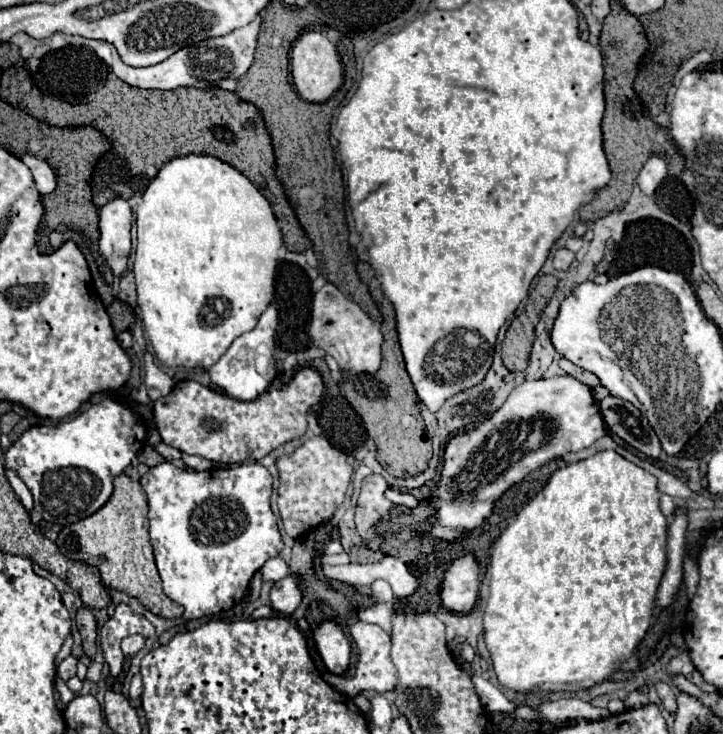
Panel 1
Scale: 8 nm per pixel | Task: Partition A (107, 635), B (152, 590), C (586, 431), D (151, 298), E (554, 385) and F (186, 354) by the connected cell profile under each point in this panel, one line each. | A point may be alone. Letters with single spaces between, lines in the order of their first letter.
A
B
C E
D F

